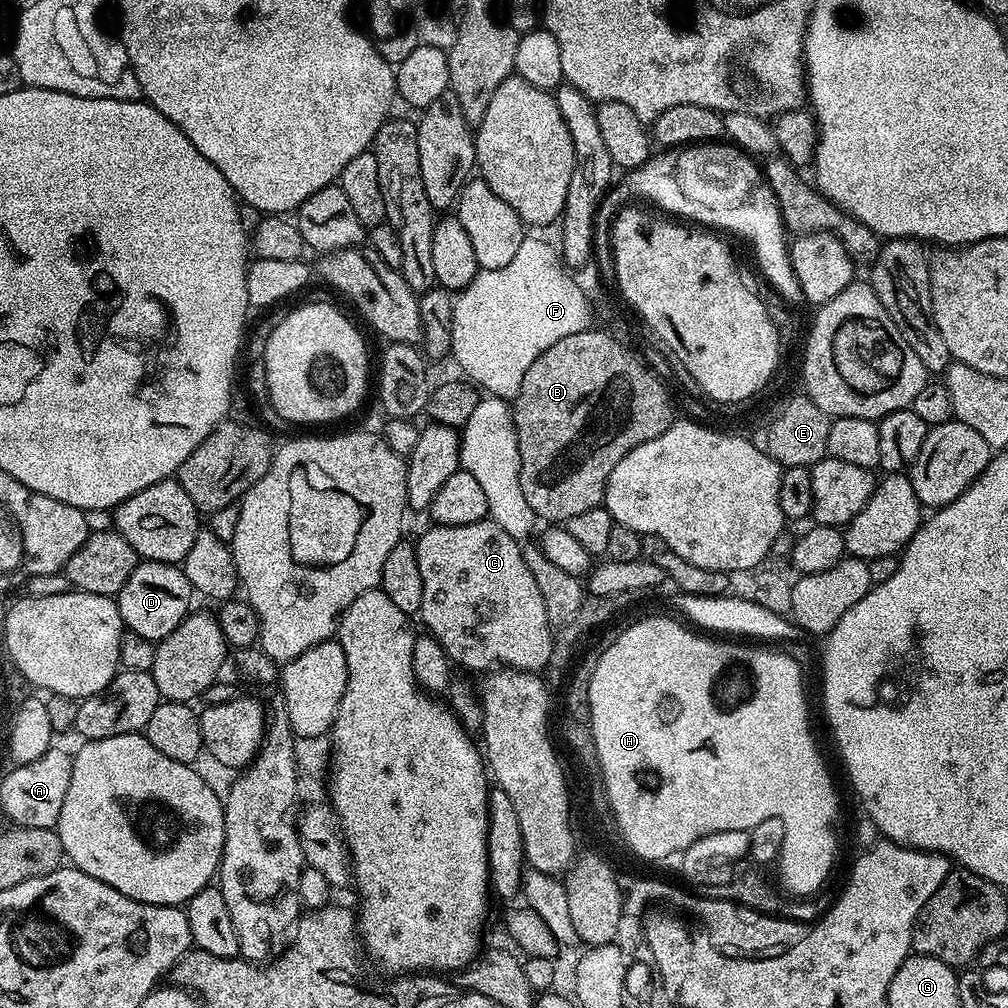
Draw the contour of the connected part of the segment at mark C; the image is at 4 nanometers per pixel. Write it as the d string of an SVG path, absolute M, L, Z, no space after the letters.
M490 518L470 522L462 526L446 526L445 524L436 524L431 526L421 534L417 540L414 540L416 557L418 558L418 571L422 574L422 606L418 613L418 619L425 624L427 631L440 643L442 650L446 650L449 660L453 665L469 668L472 672L487 673L497 666L507 666L515 668L517 672L539 673L540 668L549 667L548 659L552 653L552 642L554 639L553 629L546 618L546 602L542 602L542 594L538 590L538 585L534 583L534 574L530 574L530 566L526 566L523 547L502 526L498 526Z

